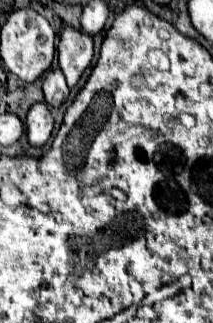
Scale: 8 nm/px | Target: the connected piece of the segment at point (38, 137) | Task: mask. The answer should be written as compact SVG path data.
M46 103L32 105L28 111L28 117L26 117L28 141L36 147L44 145L52 135L52 127L54 127L54 117L50 113L50 107Z

